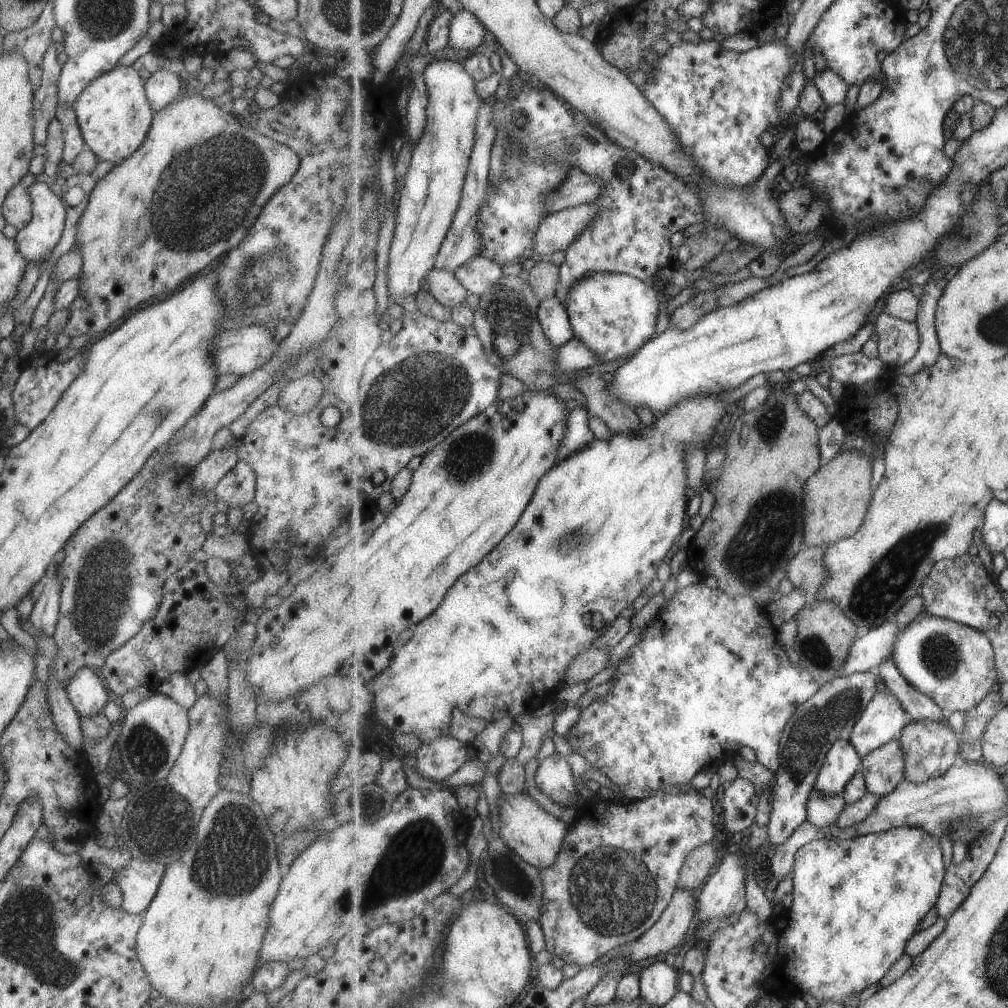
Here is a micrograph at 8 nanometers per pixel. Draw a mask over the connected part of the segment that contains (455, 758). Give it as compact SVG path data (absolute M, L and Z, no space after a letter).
M453 736L422 743L416 752L416 770L422 777L443 782L454 775L473 756L473 748Z

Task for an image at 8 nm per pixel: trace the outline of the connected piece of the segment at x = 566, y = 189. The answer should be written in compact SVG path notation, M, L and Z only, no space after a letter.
M573 167L568 177L554 192L554 199L550 200L550 212L576 207L585 203L593 203L606 185L600 178L585 174Z

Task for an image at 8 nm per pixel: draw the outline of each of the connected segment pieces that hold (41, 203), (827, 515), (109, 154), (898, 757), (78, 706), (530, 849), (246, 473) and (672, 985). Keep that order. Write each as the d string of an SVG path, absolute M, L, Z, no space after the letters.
M34 182L26 189L31 201L31 220L28 220L28 223L17 231L14 239L17 250L28 264L40 263L47 260L50 250L61 236L65 220L65 205L43 182Z
M857 449L845 450L807 479L805 546L827 550L839 540L853 536L862 527L875 492L871 490L871 461L868 455Z
M115 65L109 72L95 77L72 104L83 142L99 161L117 162L131 156L148 133L152 110L144 95L144 82L129 66Z
M899 737L862 759L861 772L865 775L869 792L880 797L890 795L906 776L906 753L903 752Z
M78 668L64 687L79 717L98 713L107 702L107 690L95 669Z
M526 793L501 795L499 800L499 819L501 838L529 864L540 871L555 864L564 843L568 841L569 825L552 816Z
M237 461L220 479L215 483L213 492L216 498L221 499L226 506L246 505L254 500L255 475L251 467L244 462Z
M656 961L641 970L641 996L655 1006L665 1006L679 990L680 971L665 961Z

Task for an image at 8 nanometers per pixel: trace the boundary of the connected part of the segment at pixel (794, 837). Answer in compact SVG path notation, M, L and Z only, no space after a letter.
M807 820L783 844L777 846L771 858L771 868L776 879L782 881L793 872L797 851L813 841L813 830L819 830L819 827Z

